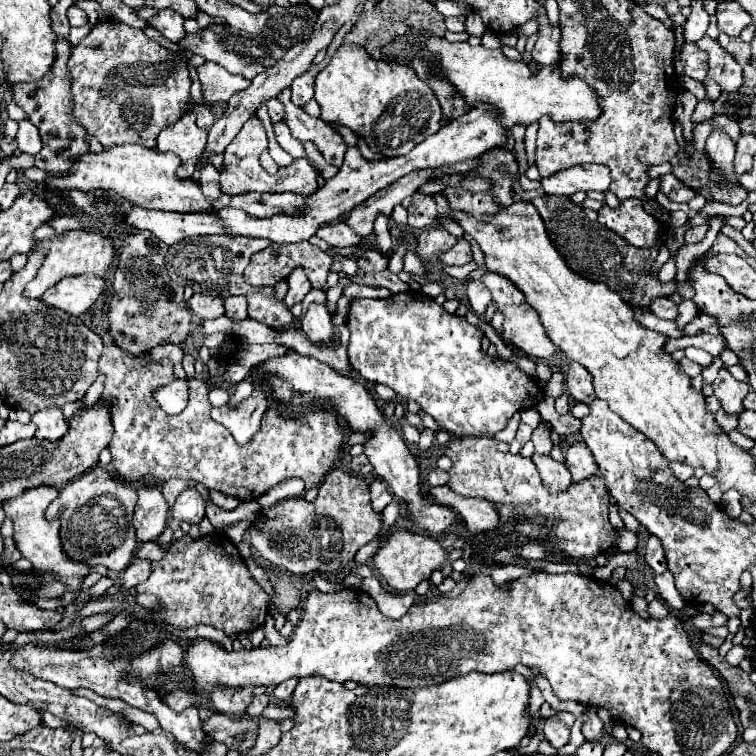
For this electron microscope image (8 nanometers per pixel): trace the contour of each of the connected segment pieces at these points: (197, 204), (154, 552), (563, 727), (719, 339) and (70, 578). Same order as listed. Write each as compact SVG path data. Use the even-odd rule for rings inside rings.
M113 145L111 149L103 149L101 153L83 153L71 161L69 175L53 175L45 179L45 185L59 191L95 191L107 189L117 191L131 205L143 209L159 209L159 211L179 211L179 213L195 213L207 211L215 213L211 207L211 199L203 197L199 185L193 181L177 179L175 171L179 167L179 157L171 153L159 153L155 149L147 149L141 145Z
M155 541L143 543L143 547L139 547L139 551L137 551L137 557L141 557L141 559L153 559L153 561L163 559L165 555L167 555L167 551L161 545L157 545Z
M555 713L553 717L549 717L543 727L547 741L555 749L563 747L569 741L569 731L571 731L573 723L575 723L575 717L571 713Z
M702 332L691 337L684 336L677 337L677 339L671 337L671 339L667 339L665 351L667 351L667 353L673 353L673 351L677 351L677 349L685 349L685 347L690 346L701 348L712 356L718 357L720 352L726 348L727 343L721 333L714 336L710 333Z
M55 487L27 489L23 495L5 501L3 509L5 509L5 515L11 517L11 521L13 521L13 527L15 527L13 537L15 537L17 549L21 551L21 555L25 559L29 559L33 563L33 569L37 573L43 573L43 571L55 573L57 579L69 587L69 591L75 591L75 589L79 589L83 577L89 575L89 569L85 565L79 565L79 563L73 563L67 559L67 555L61 549L61 541L59 541L59 521L45 519L45 509L57 495L59 495L59 491Z

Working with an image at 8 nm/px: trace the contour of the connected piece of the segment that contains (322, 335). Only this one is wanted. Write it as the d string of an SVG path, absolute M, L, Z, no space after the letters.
M311 303L307 307L307 313L303 317L301 329L305 331L307 339L313 343L327 343L333 339L335 327L331 323L331 313L325 305L319 303Z

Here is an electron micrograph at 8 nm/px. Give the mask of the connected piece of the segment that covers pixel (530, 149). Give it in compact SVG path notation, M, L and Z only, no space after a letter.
M533 122L527 126L525 133L525 150L527 152L528 165L535 164L536 138L539 129L539 123Z

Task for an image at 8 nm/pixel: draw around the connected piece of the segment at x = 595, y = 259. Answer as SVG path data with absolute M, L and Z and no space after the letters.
M543 195L539 199L533 199L531 203L539 209L543 221L545 221L547 233L551 235L551 239L559 247L559 251L563 251L563 257L567 259L567 263L571 265L573 271L585 275L587 279L607 283L625 301L629 297L629 303L633 307L635 305L649 307L651 299L671 297L677 291L675 283L663 285L663 283L659 283L657 277L649 275L649 267L655 261L659 247L639 249L629 243L623 243L623 239L619 239L619 235L615 235L613 231L607 231L597 221L589 221L583 213L583 207L571 203L563 195L559 195L559 197L557 195Z

